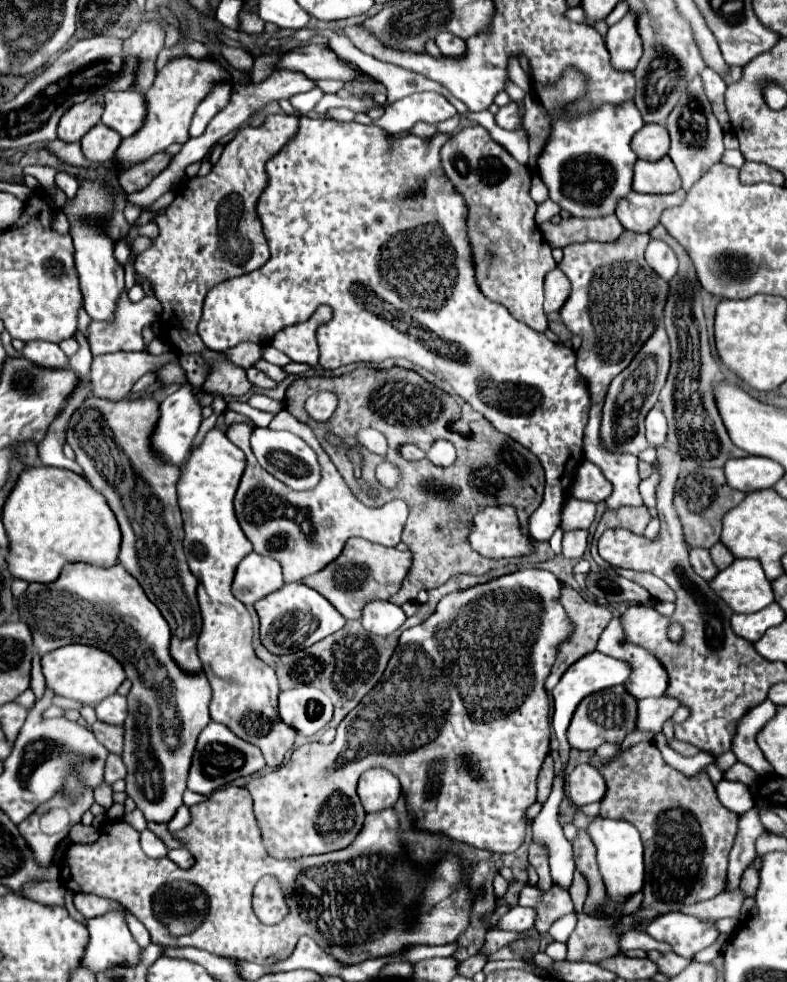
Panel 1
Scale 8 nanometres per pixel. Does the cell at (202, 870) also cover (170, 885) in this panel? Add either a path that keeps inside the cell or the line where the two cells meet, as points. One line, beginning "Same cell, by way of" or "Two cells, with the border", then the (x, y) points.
Same cell, by way of (182, 876)

